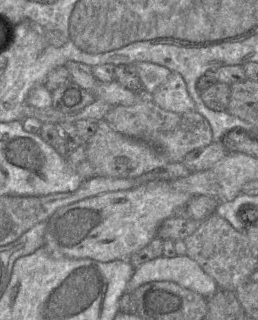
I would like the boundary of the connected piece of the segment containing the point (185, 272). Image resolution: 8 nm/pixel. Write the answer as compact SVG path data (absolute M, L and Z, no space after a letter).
M187 255L164 256L147 261L135 269L125 293L133 293L139 286L154 281L170 281L210 298L219 288L216 281Z

